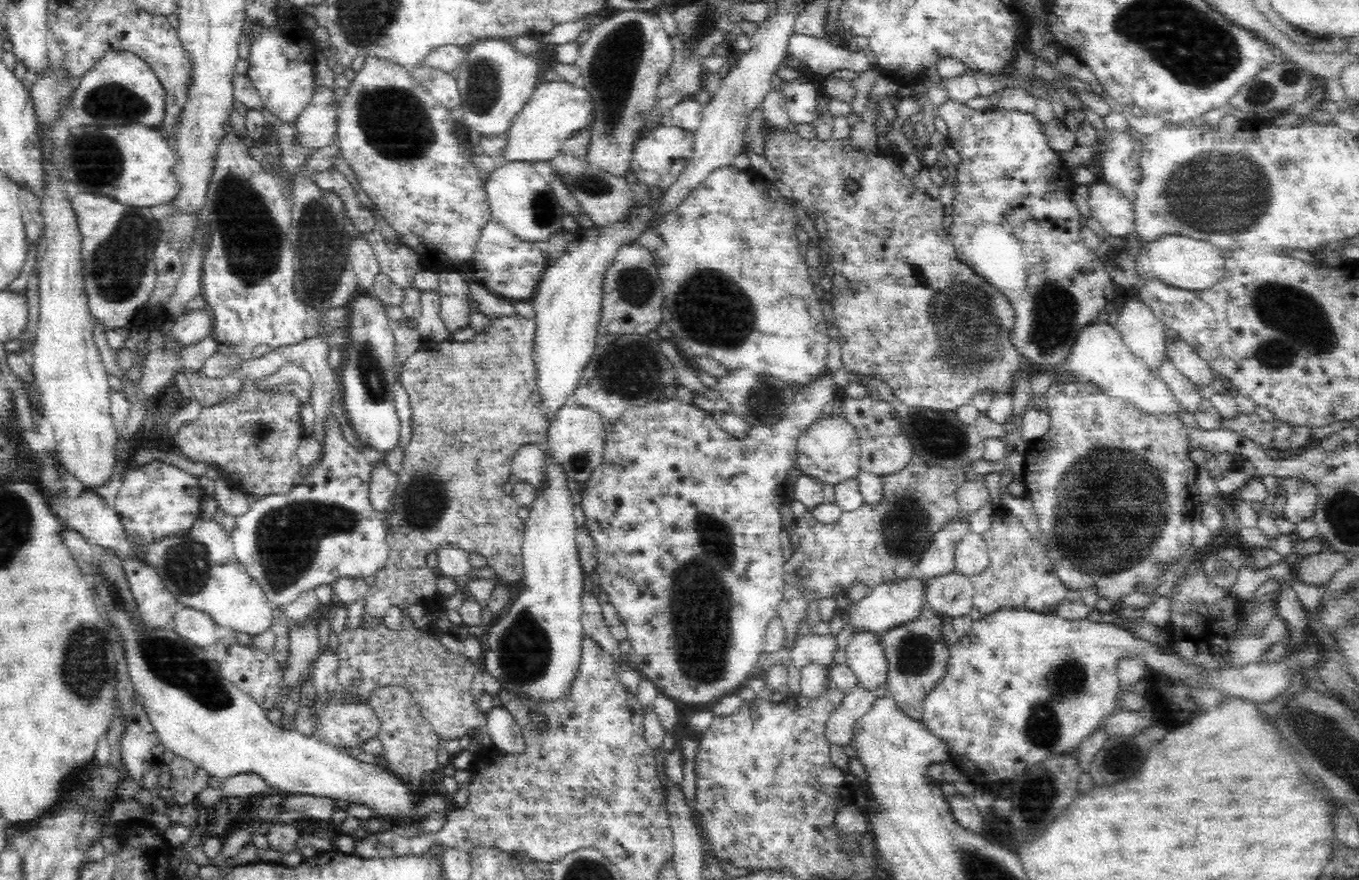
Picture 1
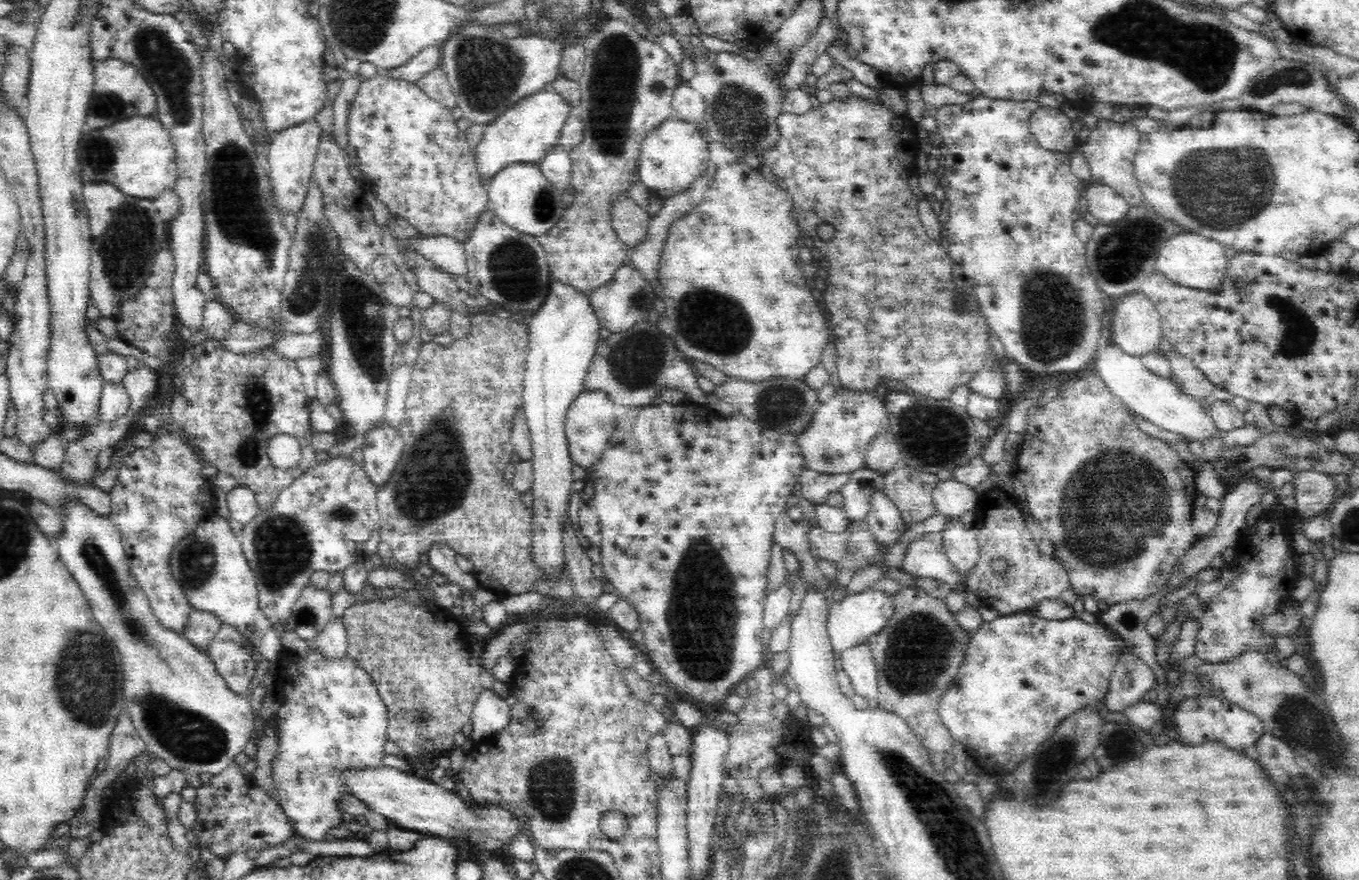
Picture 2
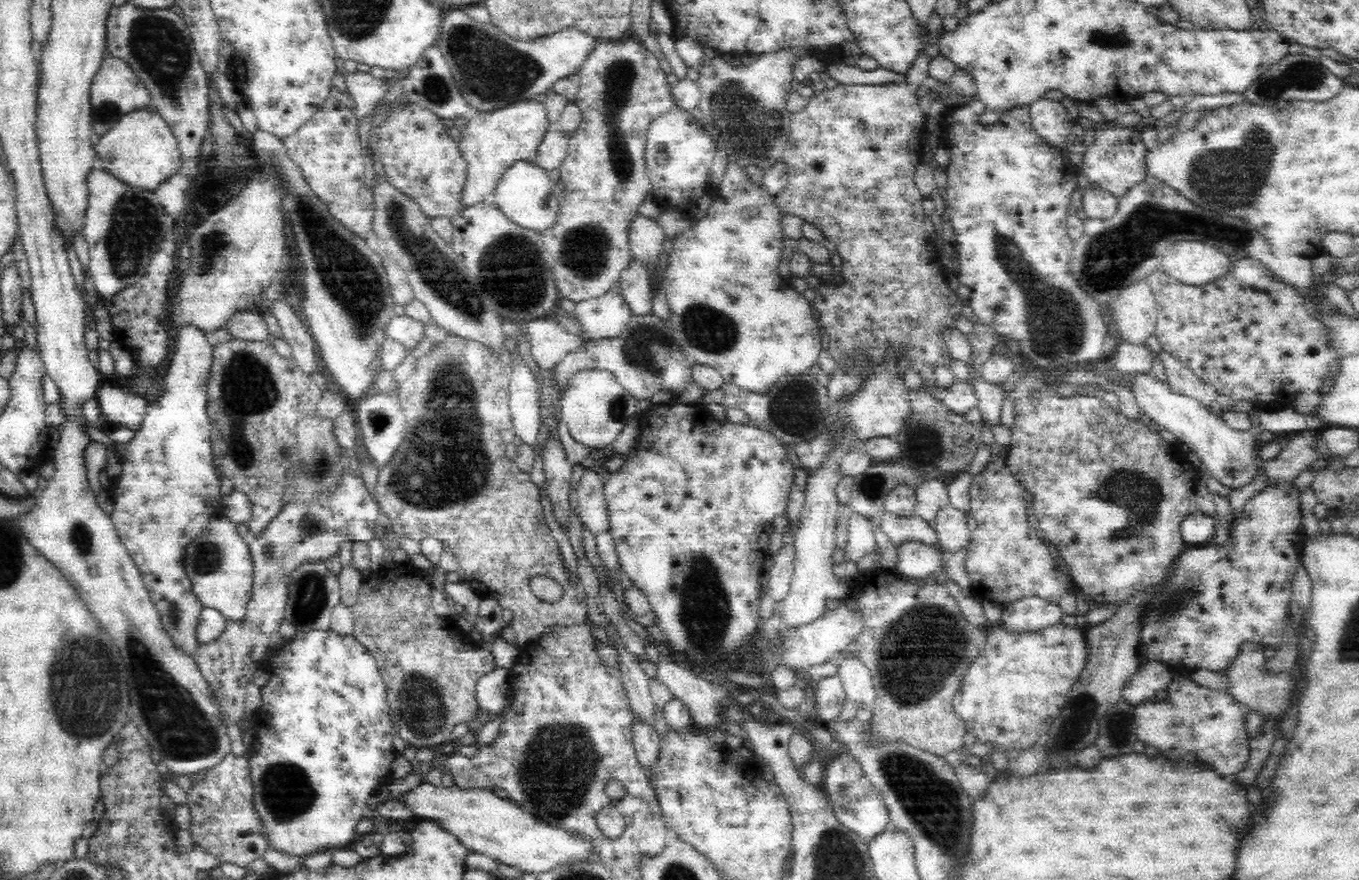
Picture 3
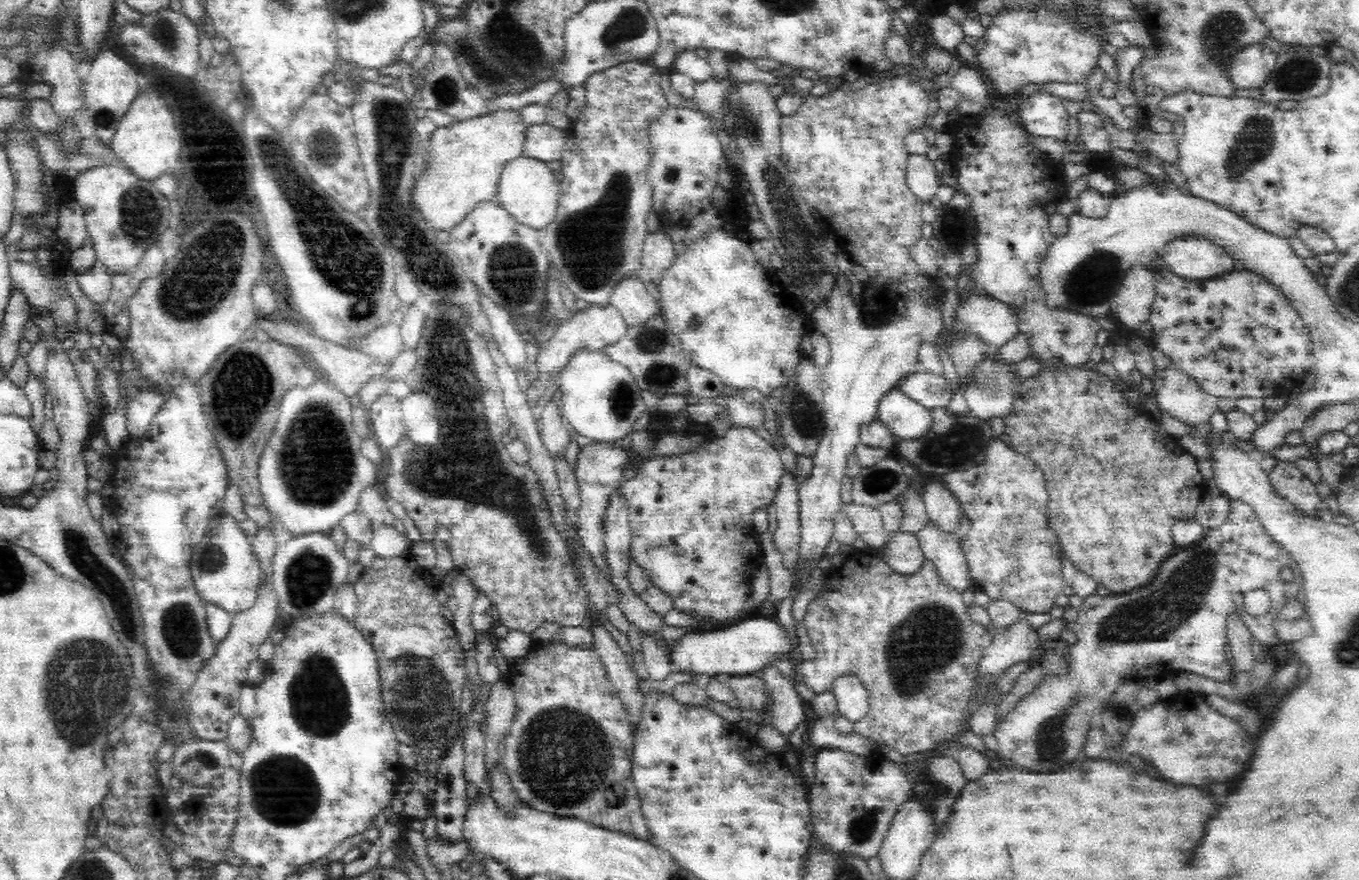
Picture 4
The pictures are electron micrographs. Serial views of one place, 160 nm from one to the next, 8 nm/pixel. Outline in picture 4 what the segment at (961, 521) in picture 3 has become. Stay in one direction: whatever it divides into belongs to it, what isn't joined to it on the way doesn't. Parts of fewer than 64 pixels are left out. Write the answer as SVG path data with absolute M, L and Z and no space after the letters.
M935 479L925 488L925 505L930 521L938 530L954 535L960 529L962 515L961 504L942 483L941 479Z

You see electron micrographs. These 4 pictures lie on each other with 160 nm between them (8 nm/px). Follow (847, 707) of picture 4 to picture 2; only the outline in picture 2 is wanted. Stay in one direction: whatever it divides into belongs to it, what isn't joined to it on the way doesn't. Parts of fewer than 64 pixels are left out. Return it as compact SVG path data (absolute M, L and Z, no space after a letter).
M868 642L848 646L841 652L843 669L849 674L855 692L874 699L879 696L878 667Z

